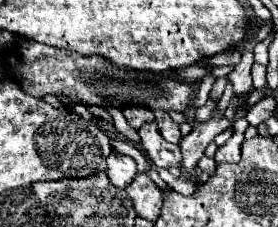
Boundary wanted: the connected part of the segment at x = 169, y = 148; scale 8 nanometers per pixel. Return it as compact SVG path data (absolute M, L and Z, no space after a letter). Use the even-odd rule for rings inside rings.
M146 122L138 130L138 134L140 134L142 146L148 152L148 156L150 156L154 166L158 166L158 168L178 166L178 162L180 162L180 146L166 142L162 138L162 134L158 132L156 122Z

